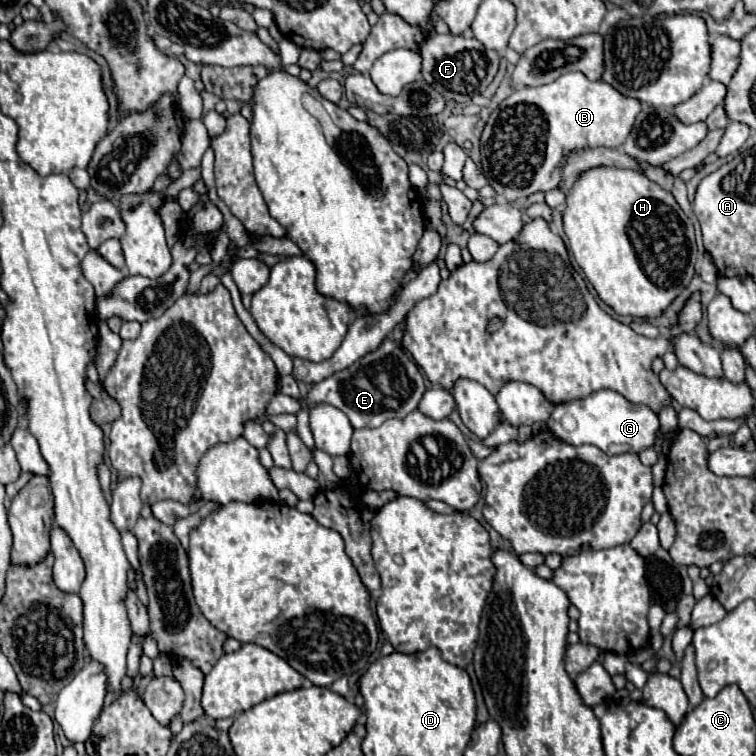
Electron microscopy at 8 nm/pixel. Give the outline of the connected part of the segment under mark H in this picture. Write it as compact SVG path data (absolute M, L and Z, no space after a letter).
M587 170L567 196L563 226L577 264L583 268L599 298L619 316L659 318L695 276L697 244L691 220L683 214L671 192L661 190L655 182L635 170Z

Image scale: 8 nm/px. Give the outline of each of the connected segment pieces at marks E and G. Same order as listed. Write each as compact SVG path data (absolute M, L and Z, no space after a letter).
M387 338L377 350L365 354L349 368L313 384L305 396L305 402L309 408L323 402L339 408L349 418L353 428L377 428L389 418L405 418L411 414L417 408L423 392L423 374L419 372L417 364L405 354L405 350L401 350L399 344Z
M605 388L589 394L587 398L557 404L547 426L557 440L571 446L593 444L601 448L605 454L625 454L625 452L637 454L653 446L655 432L659 430L659 418L647 406L633 404L619 392Z

